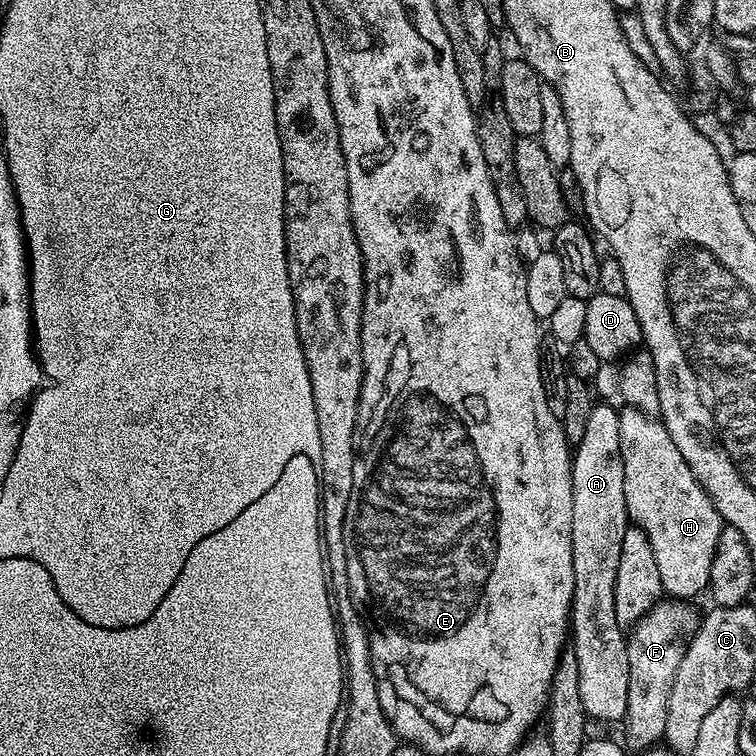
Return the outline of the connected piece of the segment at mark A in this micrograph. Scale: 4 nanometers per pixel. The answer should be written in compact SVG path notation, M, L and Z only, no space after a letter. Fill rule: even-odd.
M608 402L593 405L585 433L573 453L574 598L570 648L577 655L578 687L586 716L593 721L620 722L626 714L626 694L630 694L630 654L625 629L618 626L618 614L614 614L614 582L618 582L618 558L622 558L622 538L626 538L630 521L625 500L620 416L611 406Z

